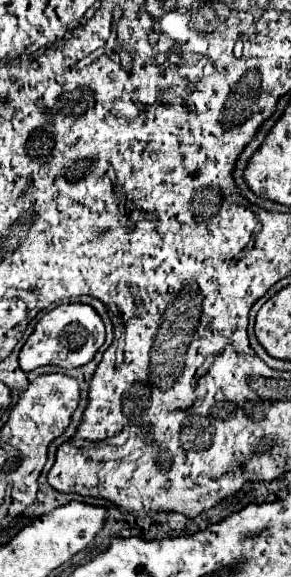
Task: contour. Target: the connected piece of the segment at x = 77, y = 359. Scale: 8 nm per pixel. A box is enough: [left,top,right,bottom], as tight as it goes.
[19,302,105,372]

